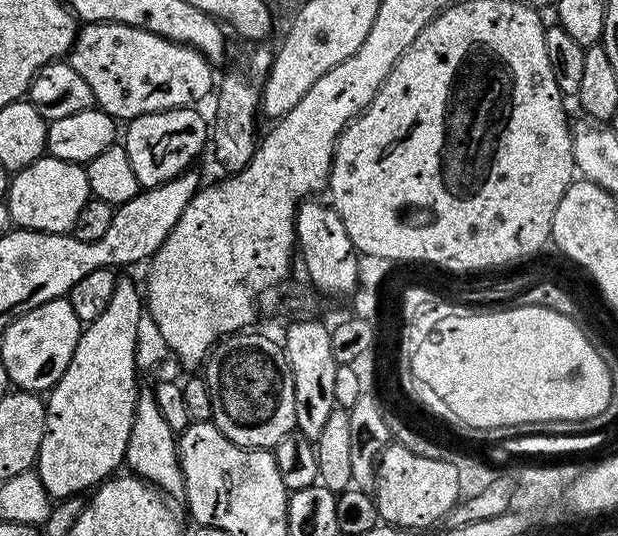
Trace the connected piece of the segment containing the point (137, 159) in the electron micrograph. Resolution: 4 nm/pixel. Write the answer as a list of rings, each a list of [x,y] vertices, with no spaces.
[[[180,106],[174,110],[151,112],[138,118],[128,119],[123,130],[123,145],[127,152],[127,160],[131,160],[131,168],[135,168],[135,176],[142,188],[158,186],[178,178],[194,165],[197,153],[206,149],[211,138],[211,126],[200,114],[200,109]]]

